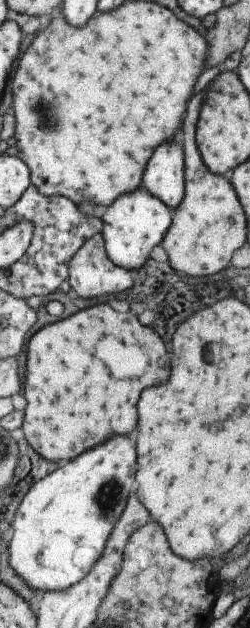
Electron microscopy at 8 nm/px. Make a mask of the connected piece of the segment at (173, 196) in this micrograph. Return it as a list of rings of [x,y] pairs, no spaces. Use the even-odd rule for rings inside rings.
[[[174,140],[158,146],[146,162],[140,186],[174,210],[183,197],[183,154]]]

